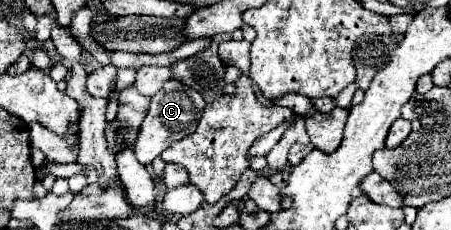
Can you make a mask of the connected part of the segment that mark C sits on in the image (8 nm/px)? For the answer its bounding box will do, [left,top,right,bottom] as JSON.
[135,80,205,164]

